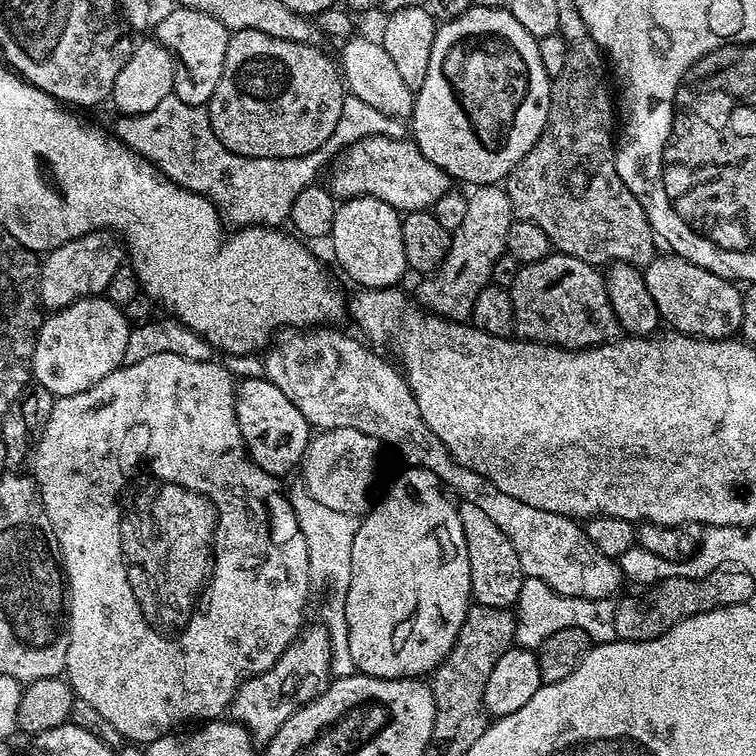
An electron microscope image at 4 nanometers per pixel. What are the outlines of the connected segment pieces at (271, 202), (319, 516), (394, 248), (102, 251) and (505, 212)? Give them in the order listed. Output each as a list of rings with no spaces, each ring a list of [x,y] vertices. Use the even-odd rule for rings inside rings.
[[[170,95],[162,98],[154,110],[137,116],[115,117],[114,135],[128,148],[146,158],[164,179],[173,180],[191,192],[202,194],[220,209],[223,219],[232,226],[280,226],[288,220],[294,198],[302,194],[306,185],[317,179],[320,171],[350,147],[367,136],[403,137],[406,124],[403,119],[387,116],[362,102],[362,98],[345,95],[342,119],[330,138],[317,152],[294,158],[250,158],[231,152],[214,134],[207,107],[190,106],[182,98]]]
[[[296,482],[292,492],[287,493],[290,506],[294,510],[294,518],[298,518],[298,526],[306,538],[306,550],[308,551],[308,574],[313,585],[321,584],[328,593],[320,604],[319,623],[328,629],[330,634],[330,646],[332,647],[332,676],[357,675],[354,666],[354,658],[350,658],[350,642],[348,641],[348,627],[346,626],[346,594],[350,590],[350,574],[352,573],[352,547],[354,546],[354,534],[358,527],[358,520],[351,512],[335,512],[330,506],[322,506],[312,495],[303,483]]]
[[[355,196],[337,207],[330,243],[332,252],[344,272],[365,288],[394,288],[409,271],[402,244],[401,213],[386,202],[369,196]]]
[[[88,232],[76,240],[53,248],[40,264],[40,303],[45,309],[59,310],[70,306],[85,296],[100,296],[107,293],[114,270],[125,263],[126,249],[113,233]]]
[[[480,186],[473,192],[476,193],[468,196],[466,219],[462,222],[462,226],[458,226],[456,232],[451,233],[451,244],[444,260],[431,275],[421,279],[424,281],[421,282],[420,289],[414,292],[415,299],[421,308],[434,316],[443,316],[446,320],[457,322],[467,321],[471,317],[474,298],[478,298],[478,294],[482,294],[482,290],[490,283],[494,262],[498,262],[498,258],[506,251],[506,234],[514,219],[512,203],[503,187]]]

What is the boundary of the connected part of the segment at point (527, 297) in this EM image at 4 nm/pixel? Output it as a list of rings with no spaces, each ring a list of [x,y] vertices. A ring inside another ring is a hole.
[[[550,254],[542,262],[523,265],[510,291],[514,302],[514,332],[525,342],[579,350],[595,348],[617,335],[618,321],[606,294],[603,275],[578,258]]]

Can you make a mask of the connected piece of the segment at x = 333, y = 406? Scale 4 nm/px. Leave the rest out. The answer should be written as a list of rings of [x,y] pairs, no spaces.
[[[332,326],[289,331],[289,336],[281,335],[262,356],[266,379],[302,410],[313,429],[362,430],[362,434],[370,434],[381,445],[389,444],[405,460],[405,465],[430,470],[453,497],[461,496],[463,503],[479,506],[498,525],[498,530],[510,538],[525,576],[546,582],[558,594],[605,600],[621,591],[624,579],[619,563],[602,554],[575,519],[526,506],[526,502],[502,494],[482,474],[453,460],[438,434],[422,418],[422,410],[418,410],[418,402],[401,369],[395,363],[387,364],[346,333],[336,331],[340,330]]]

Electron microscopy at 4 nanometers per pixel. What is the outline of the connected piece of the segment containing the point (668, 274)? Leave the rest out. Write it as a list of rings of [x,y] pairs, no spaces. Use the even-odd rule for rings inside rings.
[[[675,254],[657,255],[643,269],[646,290],[658,306],[660,319],[669,329],[685,334],[712,334],[719,324],[724,324],[728,316],[736,316],[741,311],[742,292],[731,280],[723,280],[702,266],[684,260]]]

